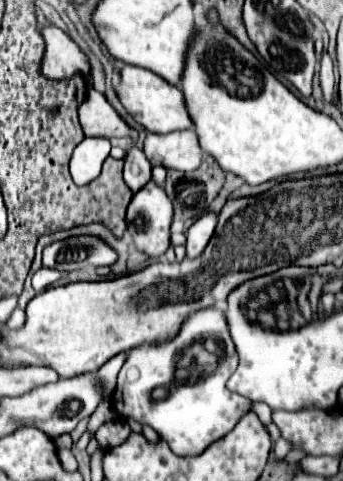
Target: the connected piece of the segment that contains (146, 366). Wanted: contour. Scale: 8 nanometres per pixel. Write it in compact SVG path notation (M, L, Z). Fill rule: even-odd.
M205 308L191 314L173 340L129 350L125 364L119 372L117 388L113 392L111 402L113 402L113 408L121 414L121 418L135 418L141 424L153 426L155 432L163 440L167 440L169 448L175 454L197 456L201 454L201 450L205 450L205 446L209 446L211 442L219 440L229 430L233 430L233 426L241 420L241 416L251 412L253 402L249 398L233 394L227 388L227 380L235 372L235 368L237 368L237 350L229 336L225 312L219 308ZM211 334L215 334L215 338L223 344L225 358L219 360L217 368L199 368L189 344L193 344L195 340L207 338ZM175 382L187 384L187 386L175 386ZM159 392L163 392L165 396L157 398Z

